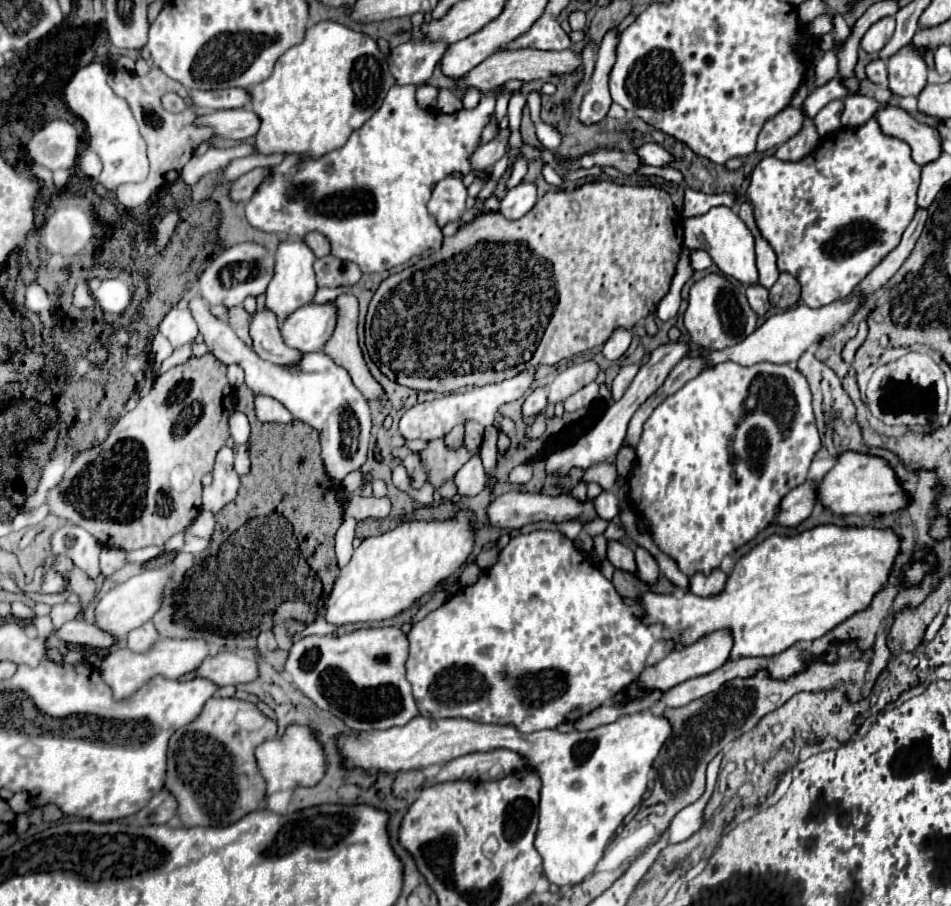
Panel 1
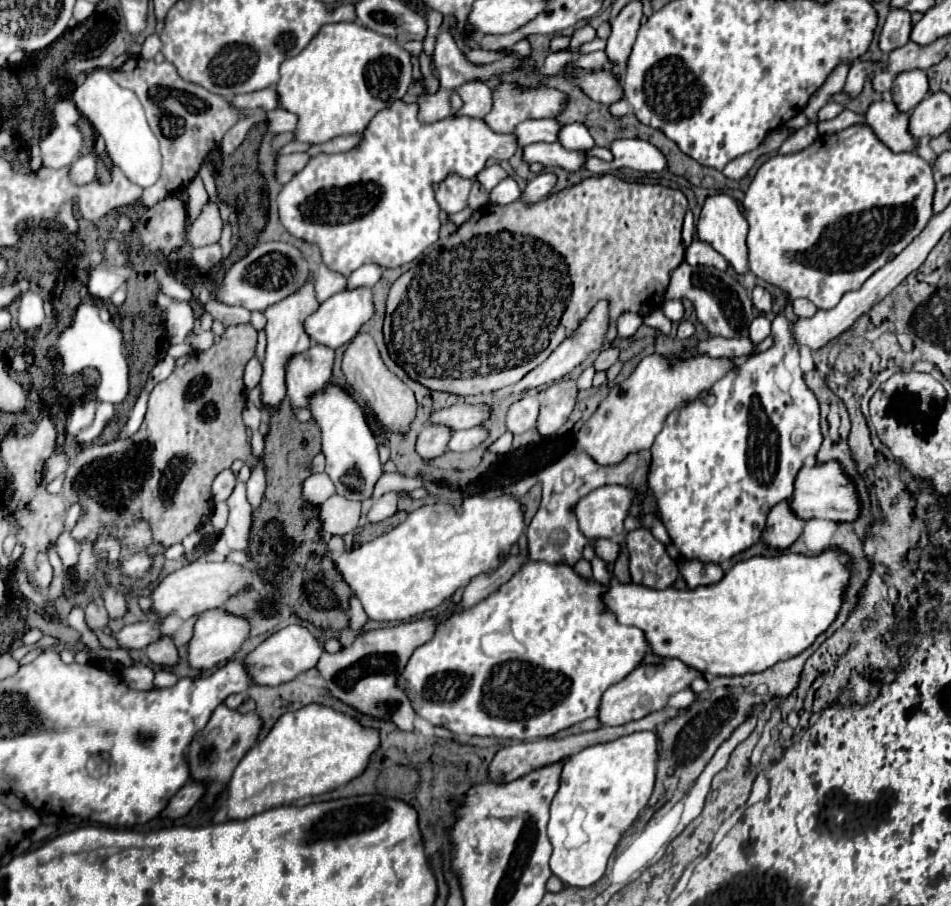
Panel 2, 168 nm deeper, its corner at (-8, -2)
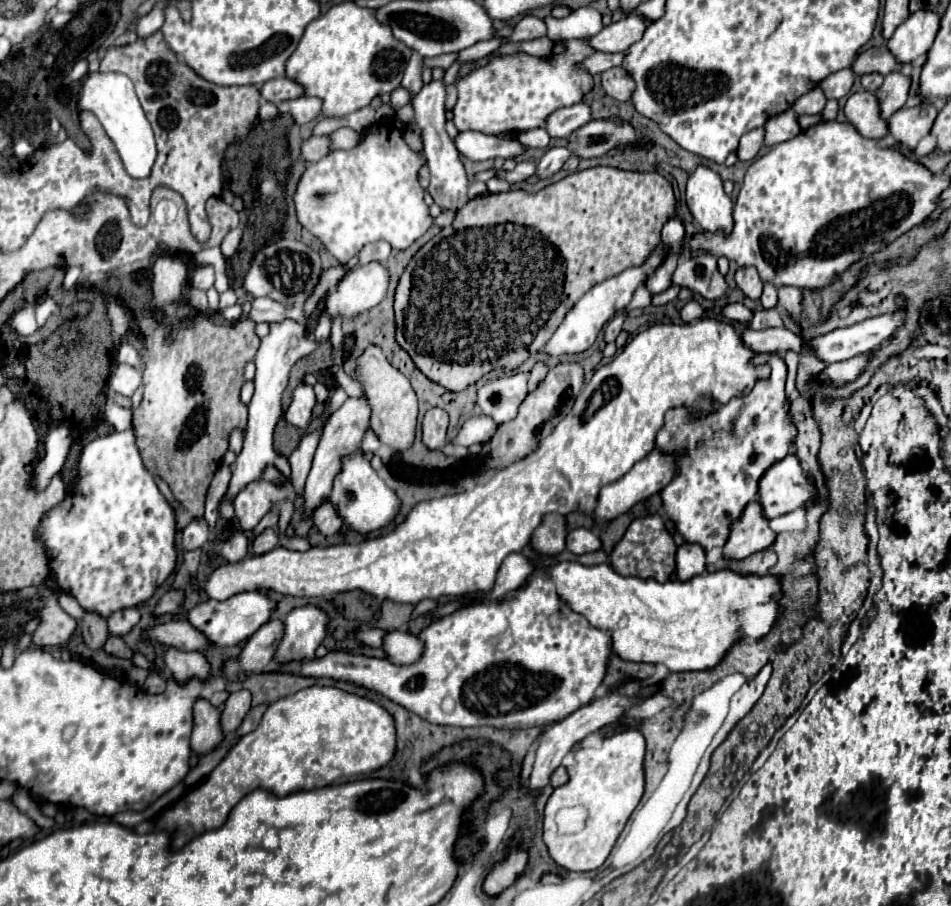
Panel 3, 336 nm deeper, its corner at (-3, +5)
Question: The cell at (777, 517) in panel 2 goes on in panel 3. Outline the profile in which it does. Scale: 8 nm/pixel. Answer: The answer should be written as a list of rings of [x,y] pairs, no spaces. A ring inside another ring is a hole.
[[[750,501],[744,513],[732,521],[728,541],[722,547],[726,559],[744,559],[756,551],[764,551],[774,543],[774,533],[768,527],[768,519],[762,515],[758,501]]]

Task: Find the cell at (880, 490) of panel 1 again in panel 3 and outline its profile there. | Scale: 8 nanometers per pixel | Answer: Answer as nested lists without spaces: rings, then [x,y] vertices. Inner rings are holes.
[[[794,453],[776,461],[776,465],[768,467],[768,473],[760,477],[758,499],[766,519],[806,507],[814,497],[812,479],[802,475],[802,467]]]

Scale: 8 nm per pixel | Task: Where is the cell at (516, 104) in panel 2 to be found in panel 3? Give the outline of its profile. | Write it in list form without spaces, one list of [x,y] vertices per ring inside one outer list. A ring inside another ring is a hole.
[[[588,39],[564,41],[564,51],[550,57],[534,57],[526,53],[490,57],[486,65],[472,69],[468,75],[456,79],[458,101],[454,105],[454,125],[458,131],[480,131],[486,135],[496,133],[522,133],[528,129],[544,127],[550,113],[560,107],[580,103],[592,91],[592,75],[580,67],[594,49]]]

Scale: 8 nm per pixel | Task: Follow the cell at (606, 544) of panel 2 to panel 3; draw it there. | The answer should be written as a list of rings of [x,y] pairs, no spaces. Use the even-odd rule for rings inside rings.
[[[580,527],[580,529],[574,529],[566,535],[566,549],[580,557],[584,553],[598,551],[600,549],[600,539],[596,537],[594,531]]]

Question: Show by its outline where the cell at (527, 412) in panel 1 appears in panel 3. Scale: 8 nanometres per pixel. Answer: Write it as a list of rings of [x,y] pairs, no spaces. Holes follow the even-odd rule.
[[[514,373],[486,381],[476,395],[476,413],[492,417],[498,425],[516,417],[520,403],[528,395],[528,375]]]

